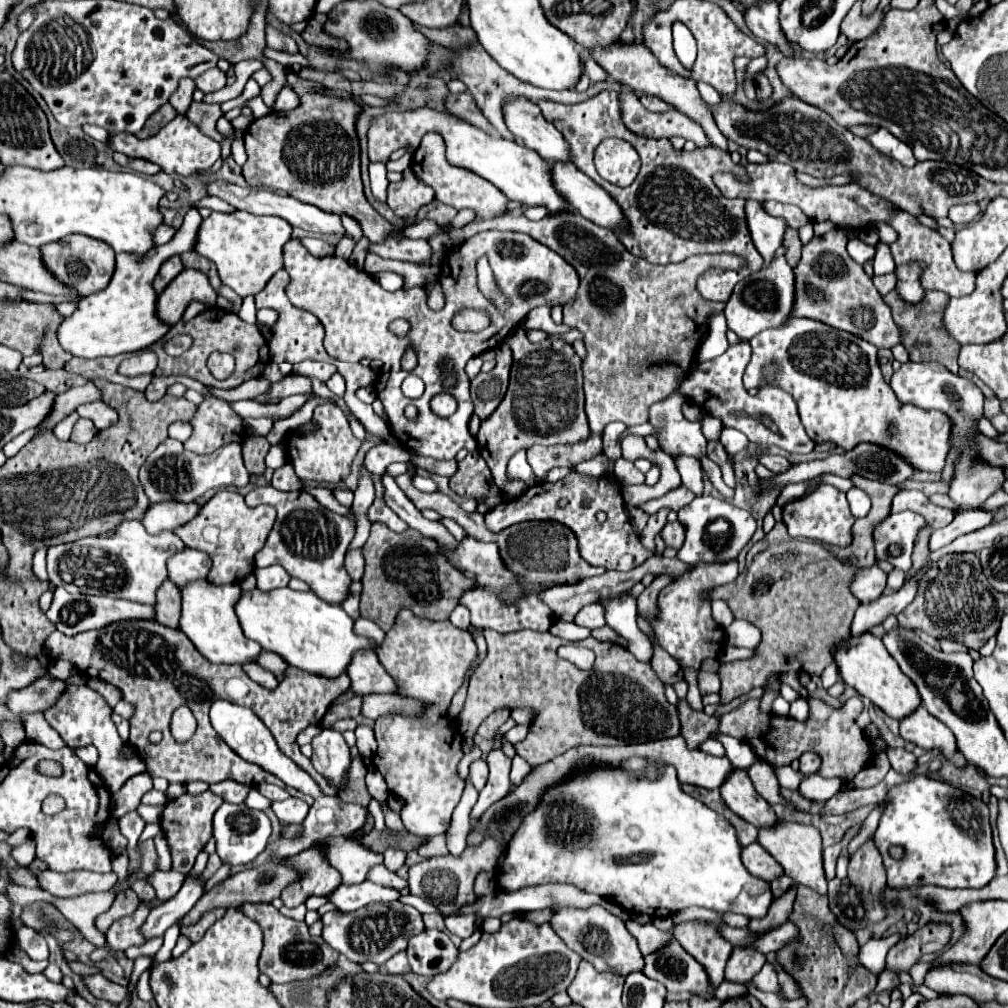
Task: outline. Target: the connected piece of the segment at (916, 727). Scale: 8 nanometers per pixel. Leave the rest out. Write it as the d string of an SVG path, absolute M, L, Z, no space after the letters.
M924 707L900 721L900 737L922 749L938 749L942 757L946 757L958 769L968 765L968 761L960 755L958 745L954 743L952 731L942 727L942 723L938 723L938 719L934 719Z

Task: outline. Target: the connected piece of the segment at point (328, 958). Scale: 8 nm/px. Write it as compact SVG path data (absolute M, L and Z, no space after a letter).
M256 903L256 905L242 905L242 911L250 915L264 931L264 949L260 955L260 971L266 973L272 983L290 983L290 981L302 981L310 977L322 975L326 969L334 967L338 963L338 953L328 947L328 943L322 937L312 937L308 933L308 925L304 921L294 921L290 917L284 917L268 903Z

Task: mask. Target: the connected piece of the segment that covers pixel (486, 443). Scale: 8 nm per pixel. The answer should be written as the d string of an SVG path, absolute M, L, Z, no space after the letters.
M520 329L514 341L508 343L512 349L512 369L508 391L500 407L482 421L476 435L478 451L486 459L494 483L508 495L520 497L526 491L526 483L508 477L508 461L520 449L530 449L532 445L574 445L586 441L592 431L584 413L584 391L582 391L582 371L580 357L570 343L564 341L528 341L526 333Z

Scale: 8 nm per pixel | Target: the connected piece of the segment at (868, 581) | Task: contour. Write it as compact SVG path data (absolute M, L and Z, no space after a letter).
M878 565L858 571L858 575L852 581L852 591L862 603L870 603L870 601L878 599L882 595L884 587L886 587L886 575L882 573L882 569Z

